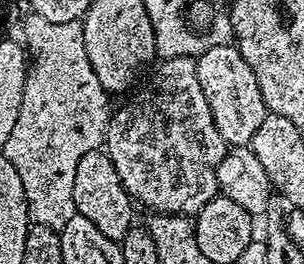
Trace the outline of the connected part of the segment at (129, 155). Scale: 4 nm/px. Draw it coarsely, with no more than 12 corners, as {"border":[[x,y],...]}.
{"border":[[193,57],[108,121],[133,201],[195,217],[229,145]]}

